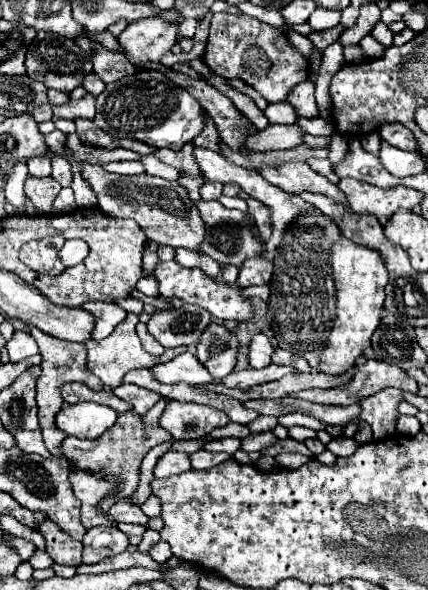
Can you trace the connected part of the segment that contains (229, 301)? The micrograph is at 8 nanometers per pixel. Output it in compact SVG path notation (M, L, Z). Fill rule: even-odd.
M175 260L159 262L153 270L153 276L157 278L159 292L163 296L175 296L175 298L185 300L187 304L197 304L215 318L229 320L229 322L247 322L253 318L253 304L241 294L241 288L237 284L225 284L219 278L209 278L199 268L185 268L177 264Z

